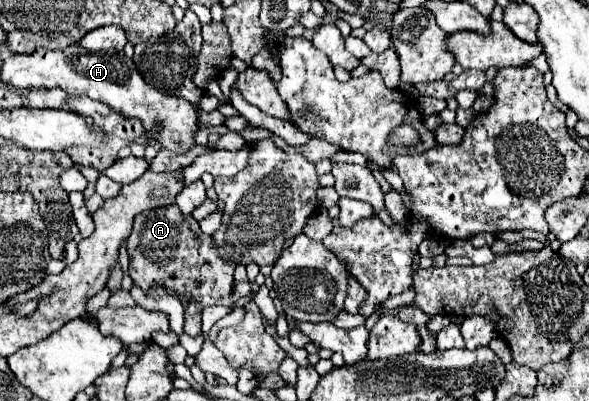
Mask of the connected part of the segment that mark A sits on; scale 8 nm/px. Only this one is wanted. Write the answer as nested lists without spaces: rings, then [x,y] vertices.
[[[177,204],[147,210],[135,216],[133,232],[127,238],[129,252],[129,274],[137,286],[147,290],[153,280],[165,284],[167,288],[189,294],[195,302],[183,302],[185,306],[185,334],[201,334],[201,310],[211,304],[231,306],[233,288],[233,262],[219,256],[217,244],[211,236],[203,234],[199,222],[193,216],[181,214]]]

